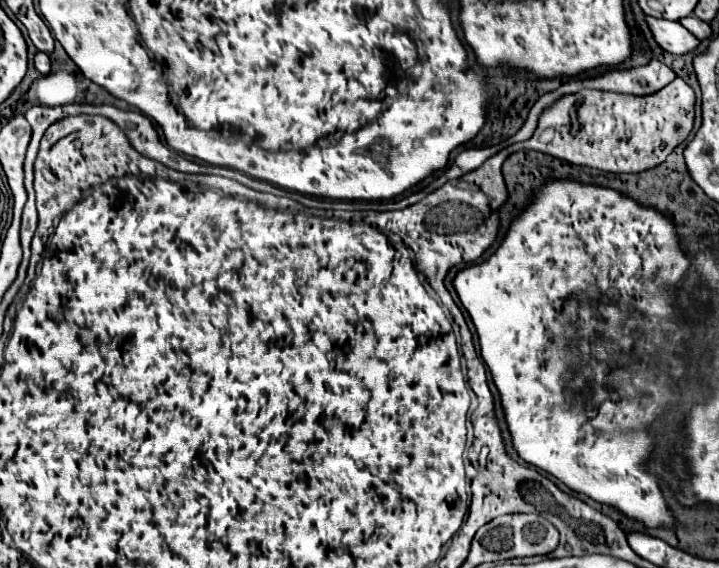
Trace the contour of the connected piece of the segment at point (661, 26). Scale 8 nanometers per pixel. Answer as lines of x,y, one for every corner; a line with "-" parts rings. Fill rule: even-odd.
646,17
646,23
652,31
654,41
668,53
682,55
682,53
688,53
700,45
700,41
694,35
690,35
688,31
684,31
684,27
678,21

